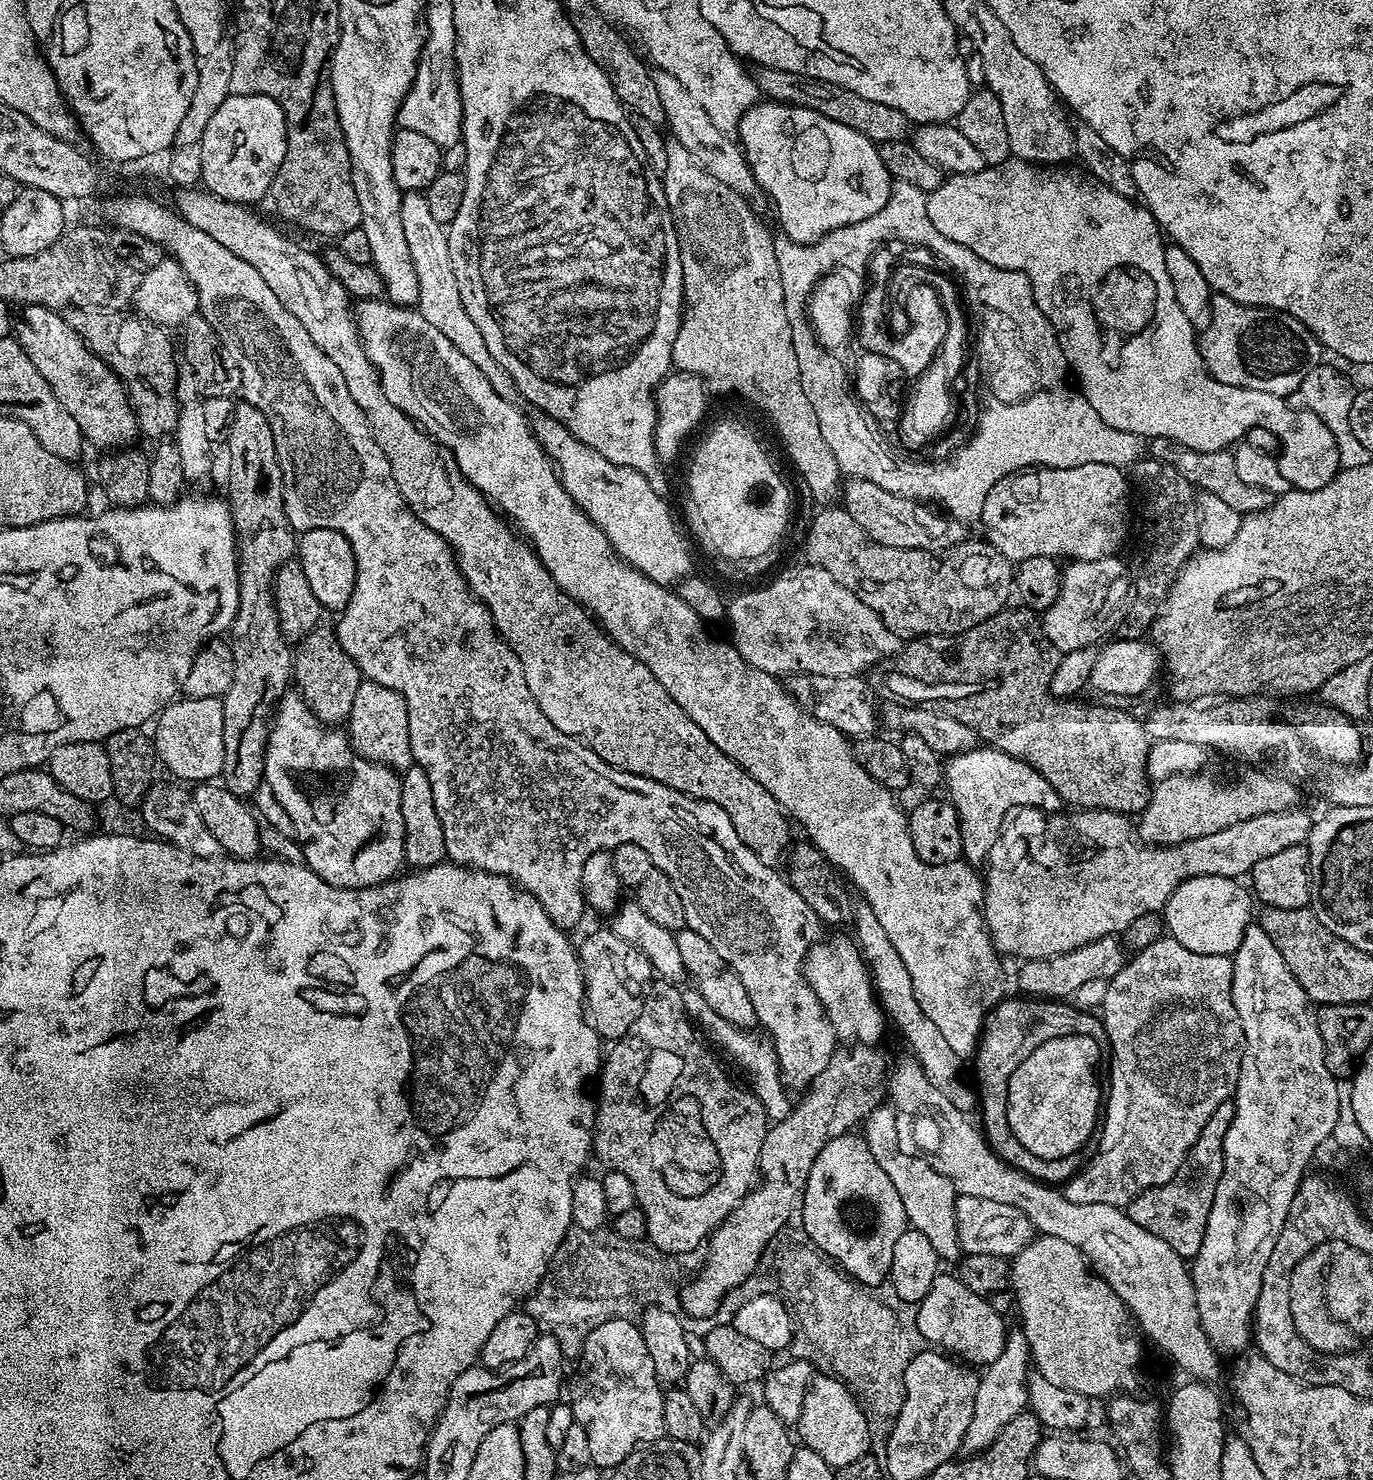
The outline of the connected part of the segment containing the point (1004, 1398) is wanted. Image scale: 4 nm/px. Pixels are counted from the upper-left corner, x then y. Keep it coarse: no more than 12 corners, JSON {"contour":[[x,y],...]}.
{"contour":[[1022,1330],[1005,1335],[974,1394],[962,1445],[989,1448],[1029,1407],[1032,1351]]}

